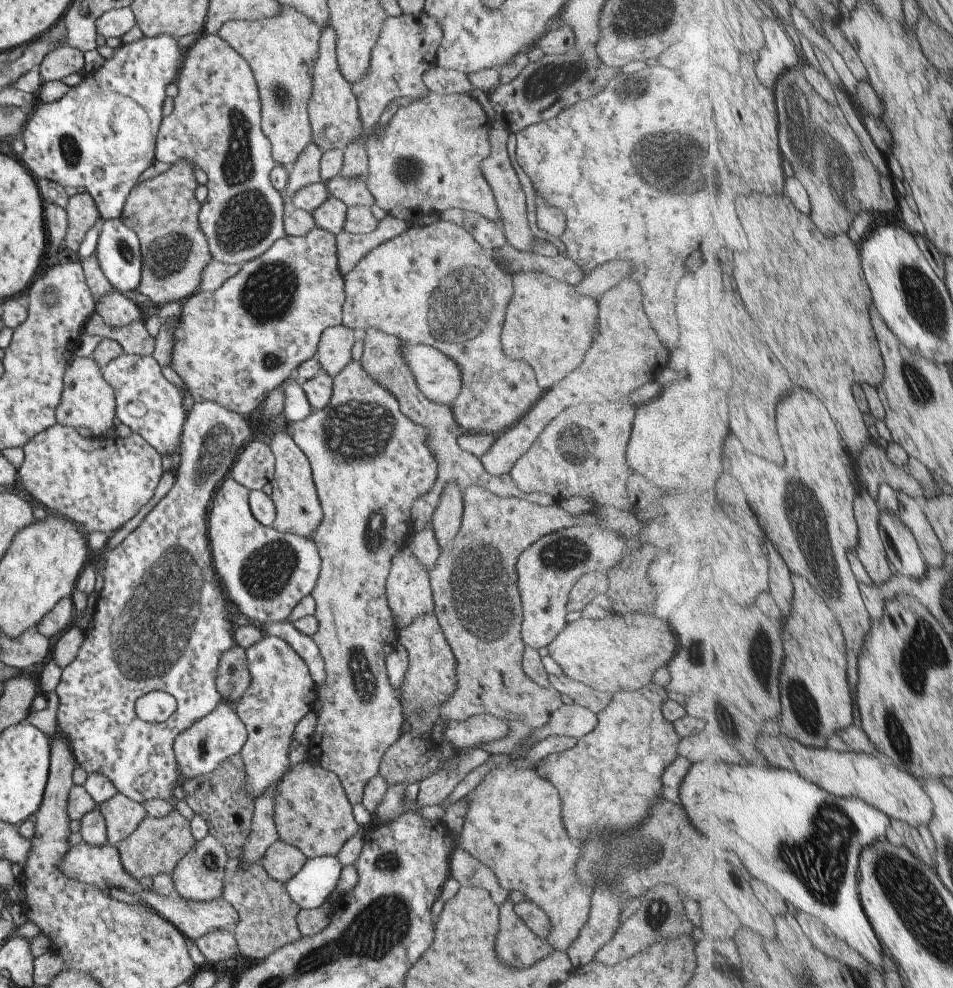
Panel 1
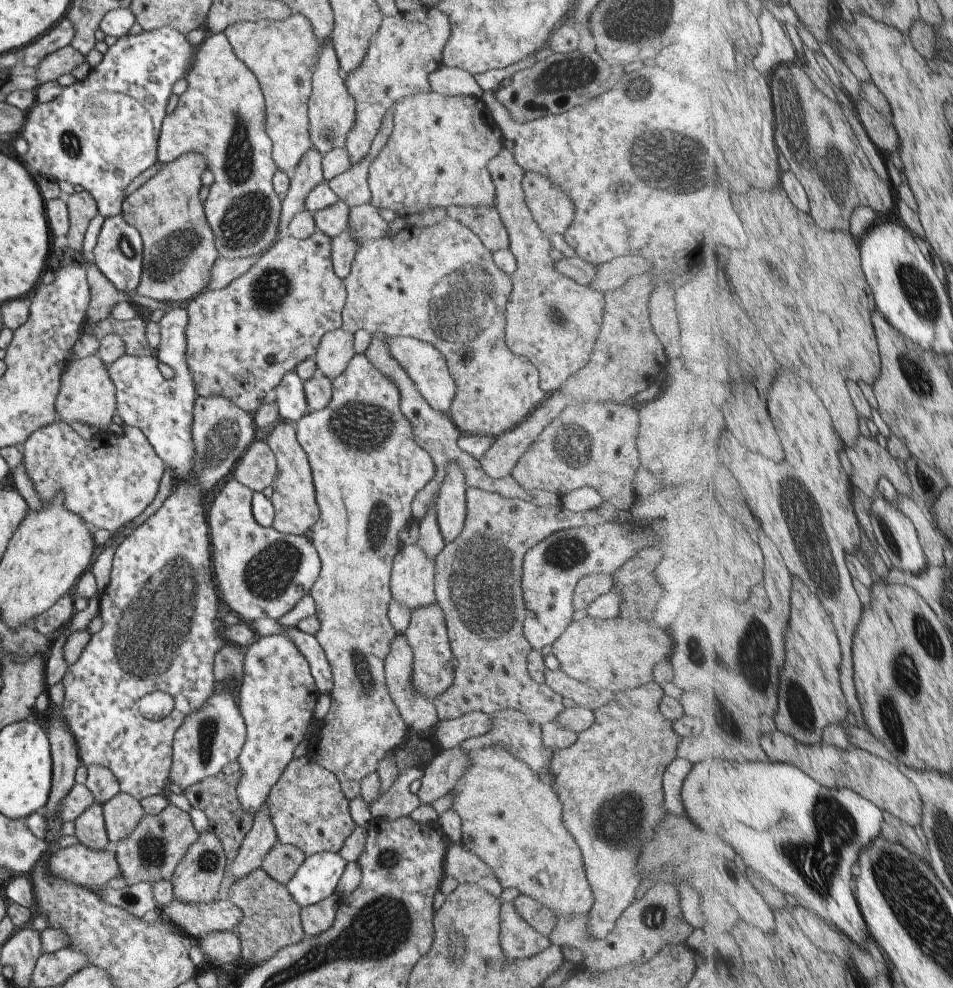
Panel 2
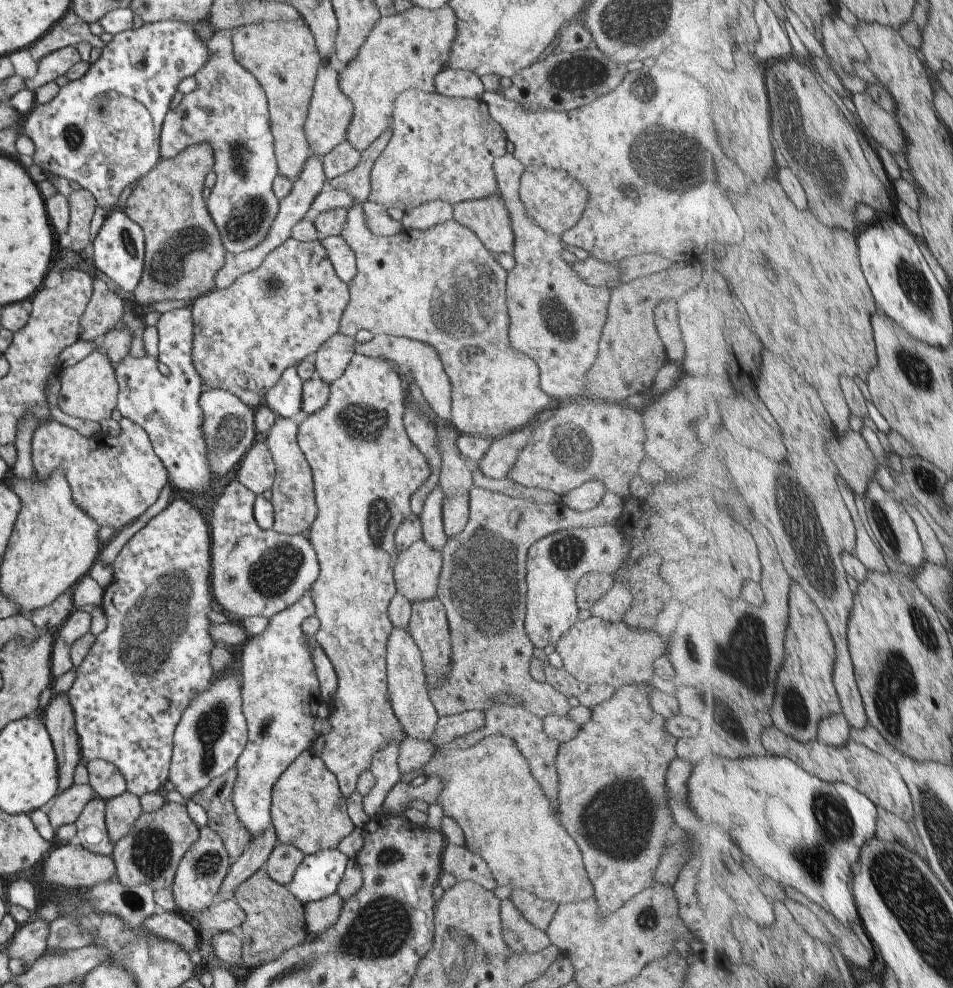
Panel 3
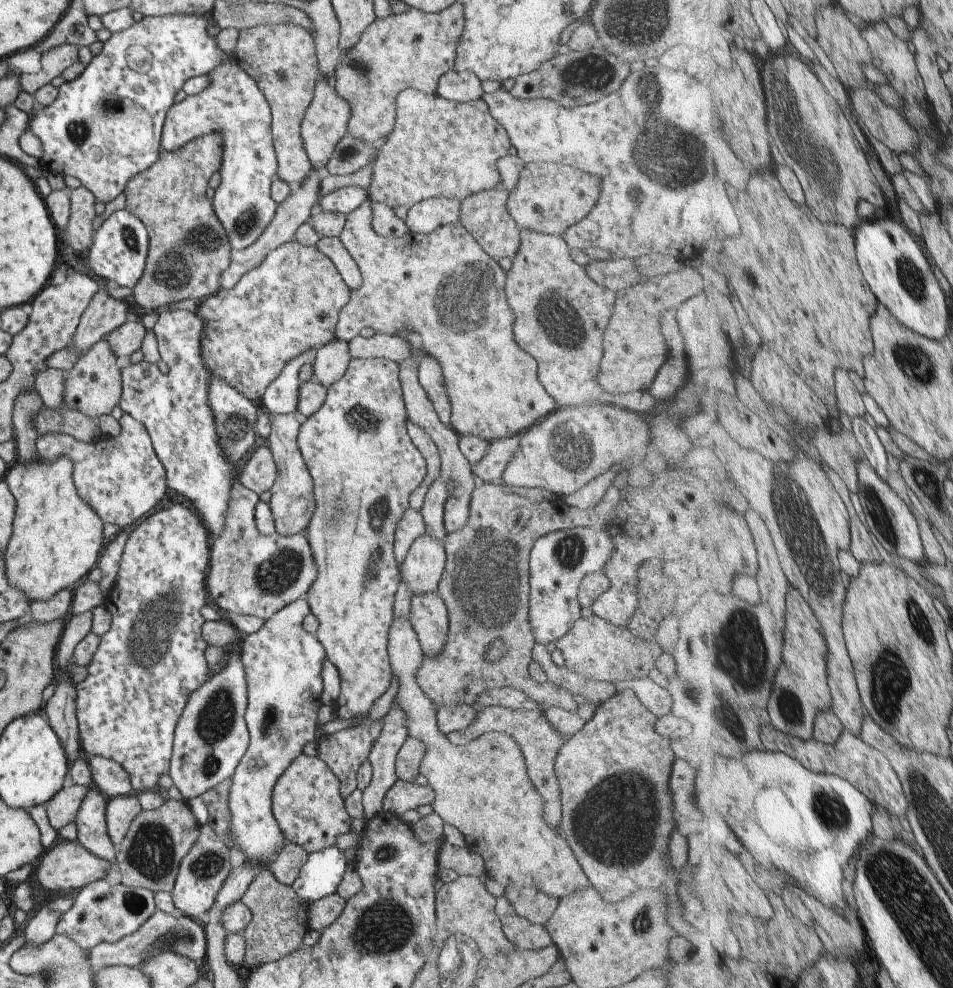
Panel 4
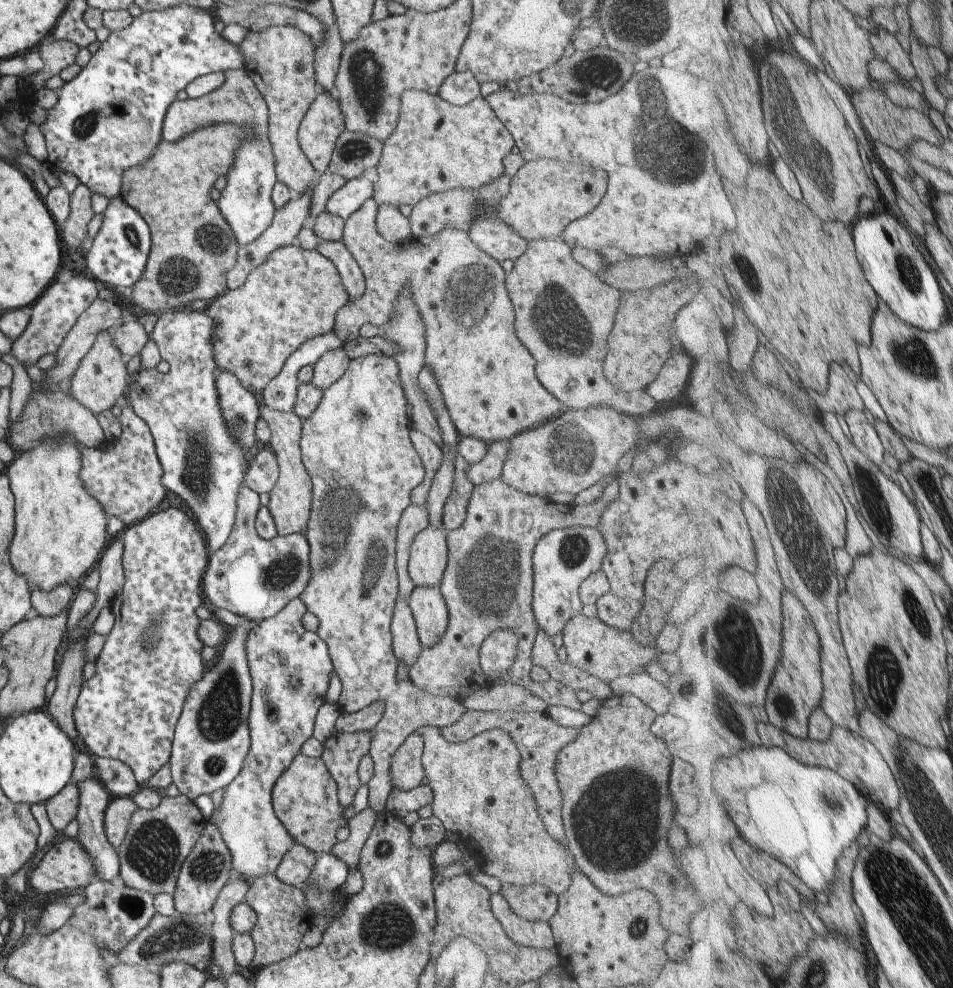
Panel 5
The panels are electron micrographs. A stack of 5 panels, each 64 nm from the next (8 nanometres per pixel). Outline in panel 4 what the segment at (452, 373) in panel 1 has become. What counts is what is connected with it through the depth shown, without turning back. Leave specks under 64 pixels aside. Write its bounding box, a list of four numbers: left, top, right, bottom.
[349,333,451,425]

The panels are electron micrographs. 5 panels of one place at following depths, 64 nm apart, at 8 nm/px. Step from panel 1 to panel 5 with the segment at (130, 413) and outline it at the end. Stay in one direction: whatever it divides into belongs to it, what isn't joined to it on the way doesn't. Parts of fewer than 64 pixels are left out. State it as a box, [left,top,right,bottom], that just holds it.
[125,308,249,556]

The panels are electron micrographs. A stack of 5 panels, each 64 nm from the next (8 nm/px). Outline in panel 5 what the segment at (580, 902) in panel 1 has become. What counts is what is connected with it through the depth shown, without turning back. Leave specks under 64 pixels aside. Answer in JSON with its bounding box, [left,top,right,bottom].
[392,596,579,895]

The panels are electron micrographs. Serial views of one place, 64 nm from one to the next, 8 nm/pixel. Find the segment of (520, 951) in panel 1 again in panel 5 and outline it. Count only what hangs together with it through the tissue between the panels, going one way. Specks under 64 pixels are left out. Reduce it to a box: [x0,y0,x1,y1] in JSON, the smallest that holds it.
[490,892,555,950]

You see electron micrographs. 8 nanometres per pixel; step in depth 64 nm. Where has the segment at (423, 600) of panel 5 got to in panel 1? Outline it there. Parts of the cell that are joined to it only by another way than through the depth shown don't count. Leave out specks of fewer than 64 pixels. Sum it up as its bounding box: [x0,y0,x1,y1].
[378,615,458,786]

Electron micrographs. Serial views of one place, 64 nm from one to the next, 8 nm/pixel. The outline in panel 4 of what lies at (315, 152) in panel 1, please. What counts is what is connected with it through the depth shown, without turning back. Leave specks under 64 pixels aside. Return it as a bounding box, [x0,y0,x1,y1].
[220,168,320,289]

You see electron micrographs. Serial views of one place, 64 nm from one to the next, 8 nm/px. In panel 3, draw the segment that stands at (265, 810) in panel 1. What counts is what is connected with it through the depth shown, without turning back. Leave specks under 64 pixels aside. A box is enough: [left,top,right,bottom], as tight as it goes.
[215,826,279,903]

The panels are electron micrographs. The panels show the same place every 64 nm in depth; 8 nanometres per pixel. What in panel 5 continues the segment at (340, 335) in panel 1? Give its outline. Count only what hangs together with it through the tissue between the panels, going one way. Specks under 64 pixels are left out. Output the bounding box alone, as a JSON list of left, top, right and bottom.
[311,348,350,391]

